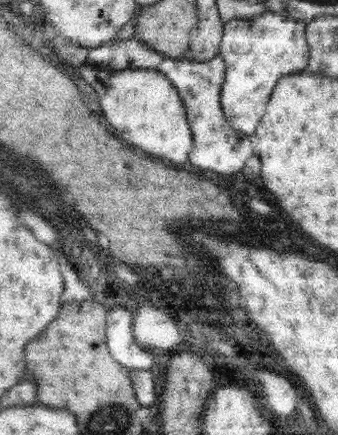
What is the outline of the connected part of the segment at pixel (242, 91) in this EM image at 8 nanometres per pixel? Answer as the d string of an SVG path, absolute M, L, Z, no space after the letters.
M271 10L249 19L226 21L219 55L226 63L226 74L220 94L224 116L232 128L250 136L256 132L278 80L282 76L304 72L308 66L306 23Z

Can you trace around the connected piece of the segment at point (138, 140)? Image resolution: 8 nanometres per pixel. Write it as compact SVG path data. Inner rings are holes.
M84 64L84 66L80 66L80 76L86 80L86 84L92 84L96 88L96 92L100 96L102 114L112 124L118 138L142 148L148 154L156 154L156 156L162 156L166 160L172 160L174 164L188 160L188 152L194 147L194 142L192 142L192 132L185 114L184 104L174 85L161 72L154 69L136 68L107 73Z

